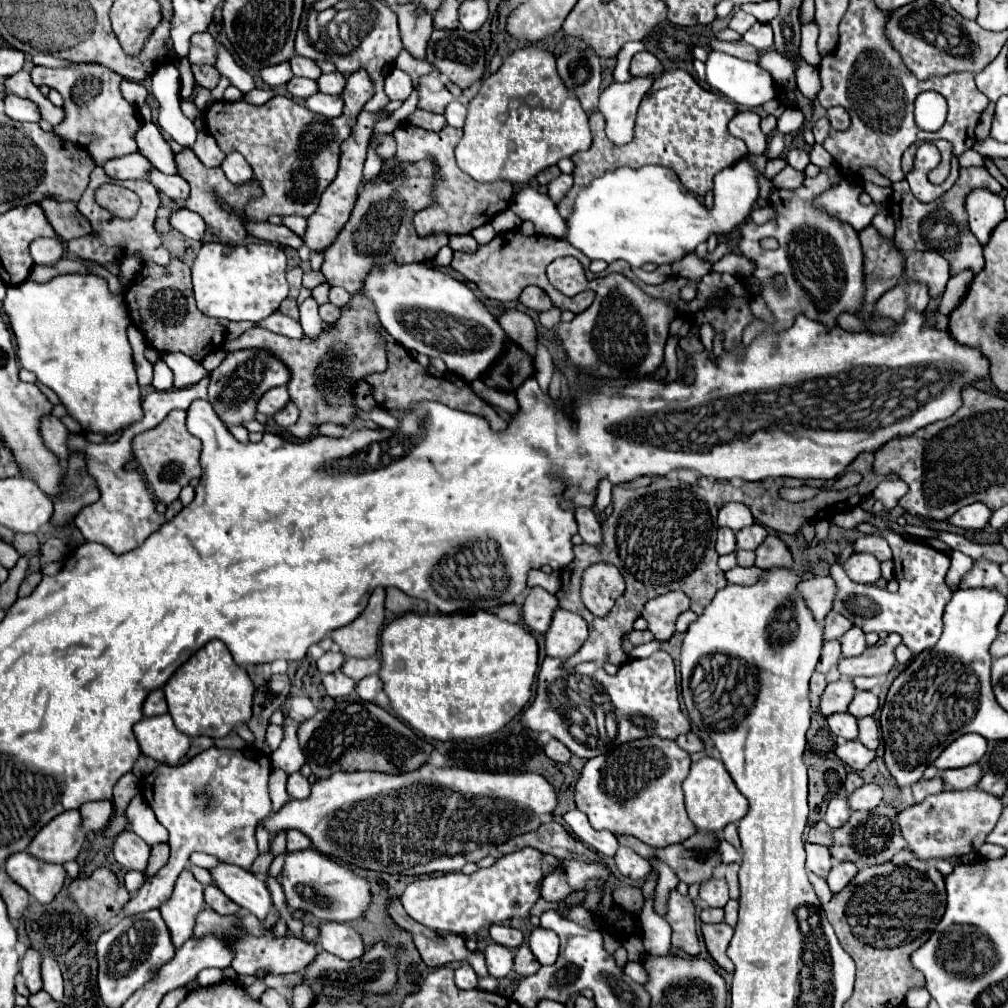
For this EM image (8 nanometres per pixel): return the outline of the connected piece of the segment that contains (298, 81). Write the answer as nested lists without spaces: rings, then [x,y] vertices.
[[[292,78],[292,82],[288,82],[288,92],[298,98],[298,100],[304,100],[304,98],[310,98],[312,94],[318,92],[318,82],[310,80],[310,78]]]

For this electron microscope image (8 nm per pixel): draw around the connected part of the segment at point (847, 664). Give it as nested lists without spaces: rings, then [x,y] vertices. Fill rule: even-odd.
[[[888,634],[884,640],[878,640],[878,644],[868,646],[860,656],[840,658],[838,670],[842,676],[848,676],[848,678],[888,674],[892,670],[892,666],[896,664],[894,648],[900,642],[902,642],[902,638],[898,634]]]

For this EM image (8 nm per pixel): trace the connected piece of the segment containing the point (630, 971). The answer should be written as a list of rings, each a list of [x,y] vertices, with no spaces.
[[[628,962],[626,968],[624,968],[624,972],[626,972],[632,980],[636,980],[638,984],[646,984],[646,982],[648,982],[648,972],[644,970],[644,966],[642,966],[640,962]]]

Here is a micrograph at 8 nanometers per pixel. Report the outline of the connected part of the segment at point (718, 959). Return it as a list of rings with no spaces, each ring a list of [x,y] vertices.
[[[720,922],[720,924],[702,924],[702,934],[704,934],[706,948],[708,948],[710,956],[714,958],[714,962],[720,968],[724,968],[726,972],[732,972],[734,964],[726,956],[726,948],[728,948],[728,944],[732,940],[734,930],[726,922]]]

